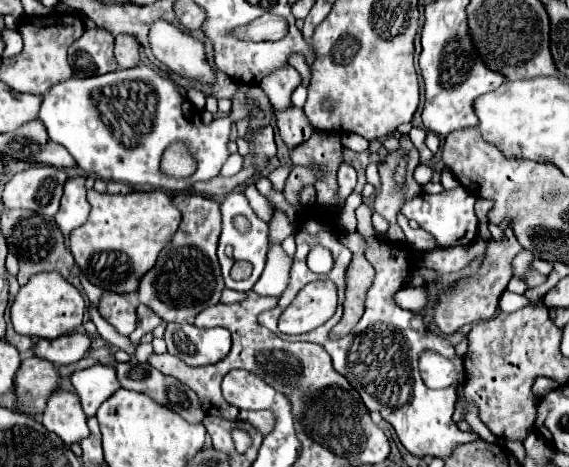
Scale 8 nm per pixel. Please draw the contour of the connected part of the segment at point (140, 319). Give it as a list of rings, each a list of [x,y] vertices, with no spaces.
[[[139,304],[139,306],[137,306],[137,328],[135,328],[135,332],[129,336],[129,340],[131,340],[133,344],[139,344],[141,336],[147,334],[147,332],[151,332],[151,330],[155,330],[161,322],[163,322],[163,320],[161,320],[153,310],[149,310],[147,306]]]

